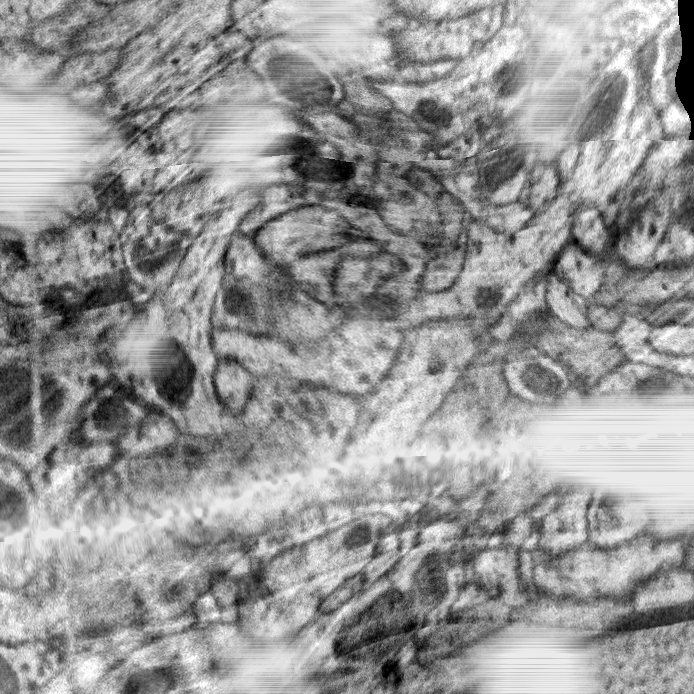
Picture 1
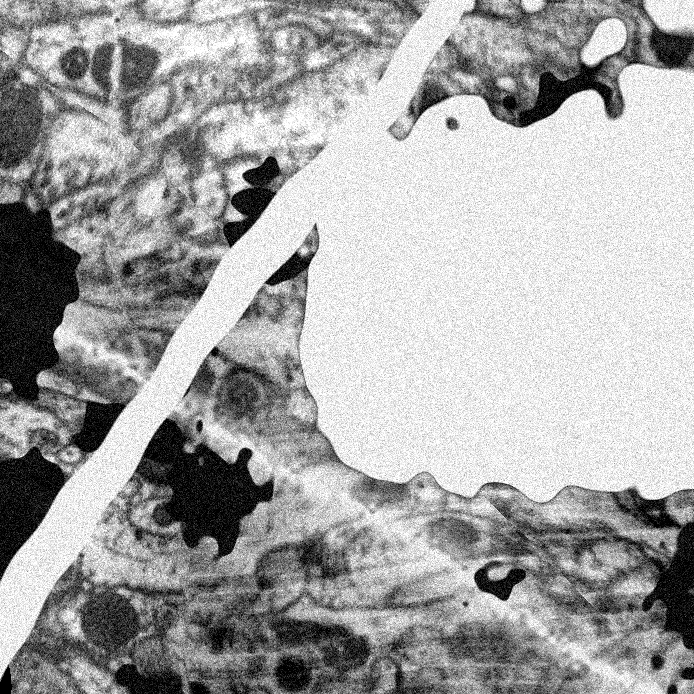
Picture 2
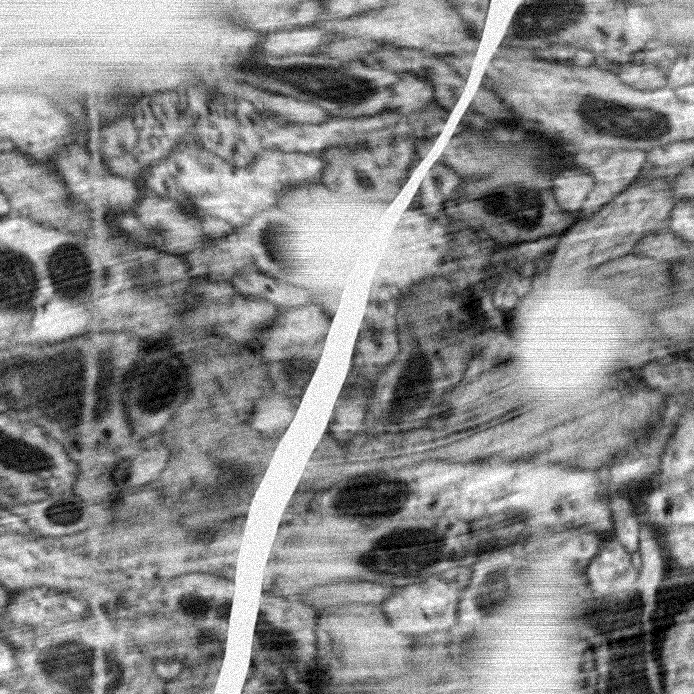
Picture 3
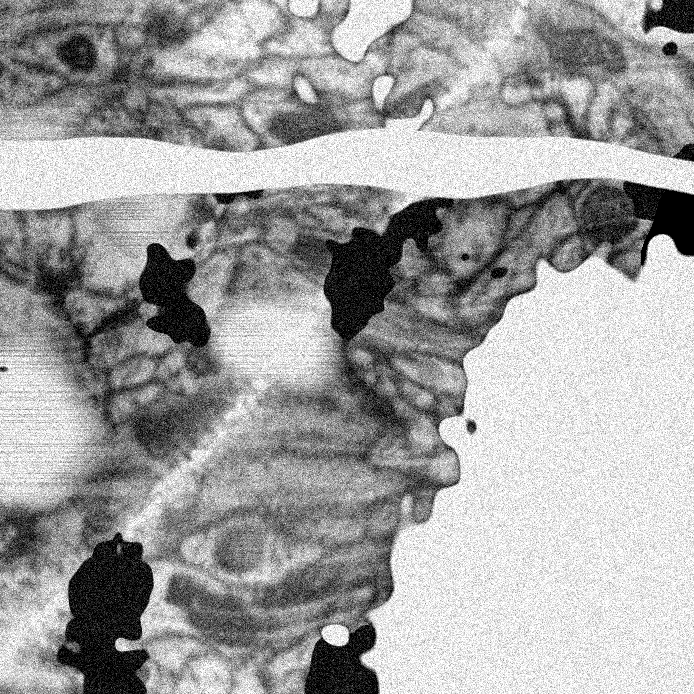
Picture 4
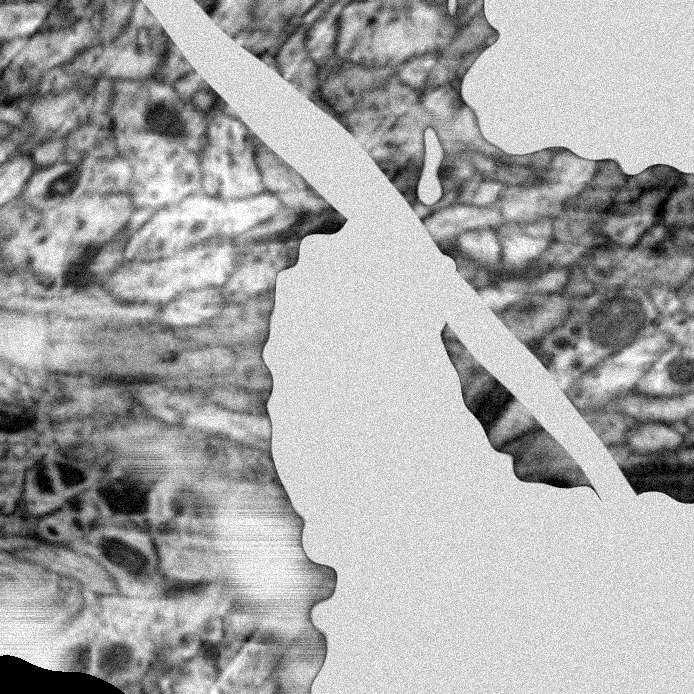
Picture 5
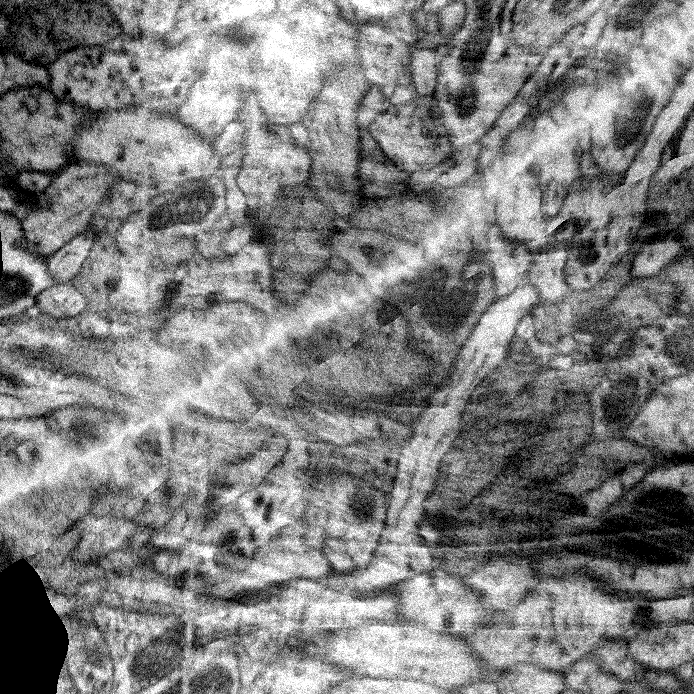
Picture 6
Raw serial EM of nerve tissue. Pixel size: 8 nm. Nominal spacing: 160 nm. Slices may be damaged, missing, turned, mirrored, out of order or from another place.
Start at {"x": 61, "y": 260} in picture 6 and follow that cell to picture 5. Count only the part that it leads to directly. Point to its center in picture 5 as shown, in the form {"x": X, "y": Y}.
{"x": 4, "y": 184}

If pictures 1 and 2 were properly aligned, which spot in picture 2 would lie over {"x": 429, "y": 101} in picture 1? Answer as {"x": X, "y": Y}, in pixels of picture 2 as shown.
{"x": 539, "y": 18}

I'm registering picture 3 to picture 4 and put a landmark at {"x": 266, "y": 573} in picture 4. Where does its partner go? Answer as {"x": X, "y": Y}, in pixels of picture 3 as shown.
{"x": 414, "y": 519}

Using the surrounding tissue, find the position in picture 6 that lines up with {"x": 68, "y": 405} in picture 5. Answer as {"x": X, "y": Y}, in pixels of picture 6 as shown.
{"x": 192, "y": 421}

